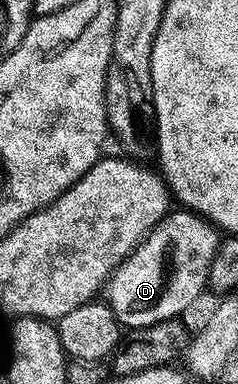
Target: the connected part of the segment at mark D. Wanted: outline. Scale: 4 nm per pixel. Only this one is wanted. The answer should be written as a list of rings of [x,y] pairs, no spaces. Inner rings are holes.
[[[187,209],[169,210],[163,221],[157,223],[152,232],[113,271],[112,278],[106,284],[107,304],[128,329],[152,327],[155,323],[167,319],[184,317],[208,287],[210,265],[214,265],[221,242],[222,235],[216,224],[205,219],[203,215],[197,215],[196,212]]]

